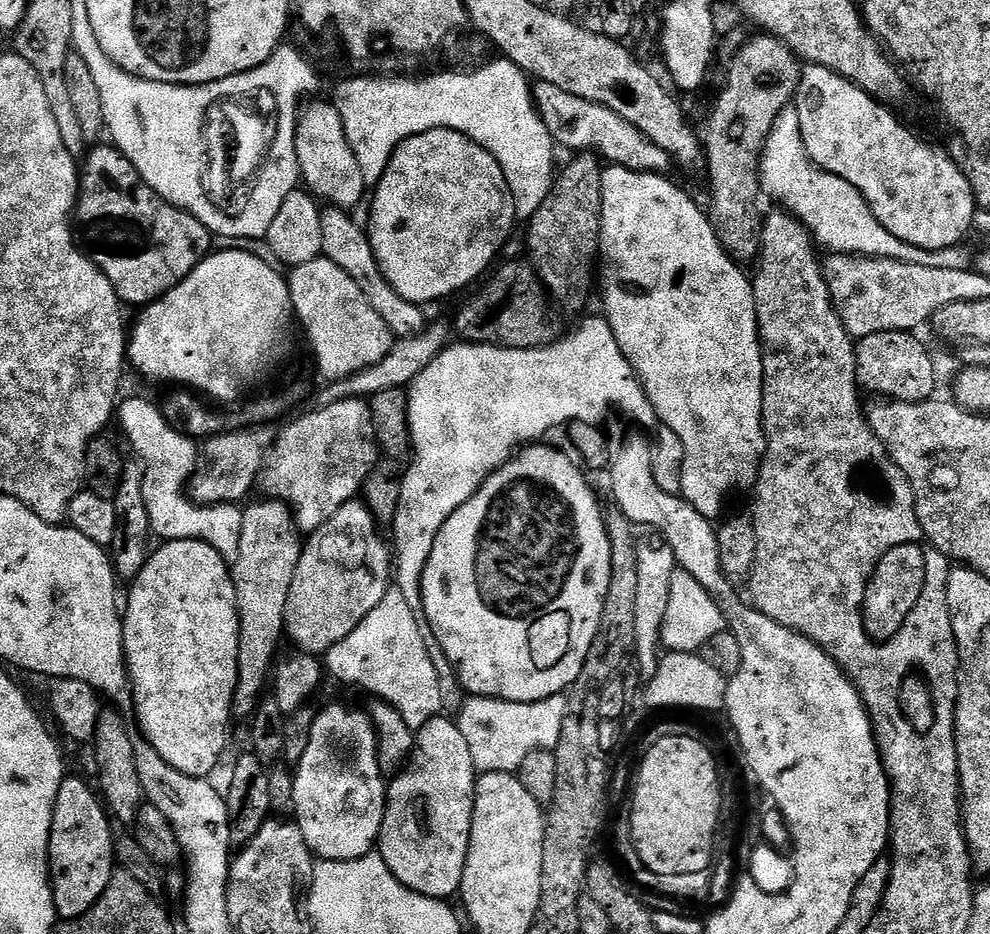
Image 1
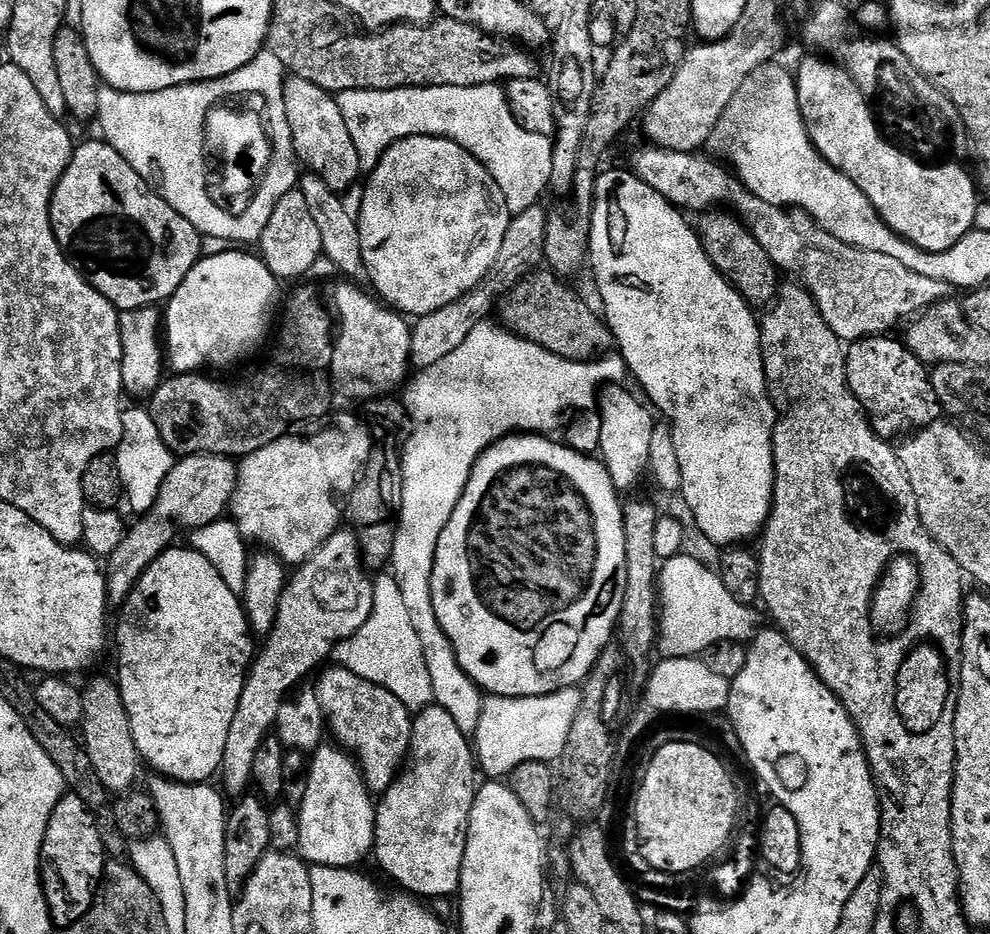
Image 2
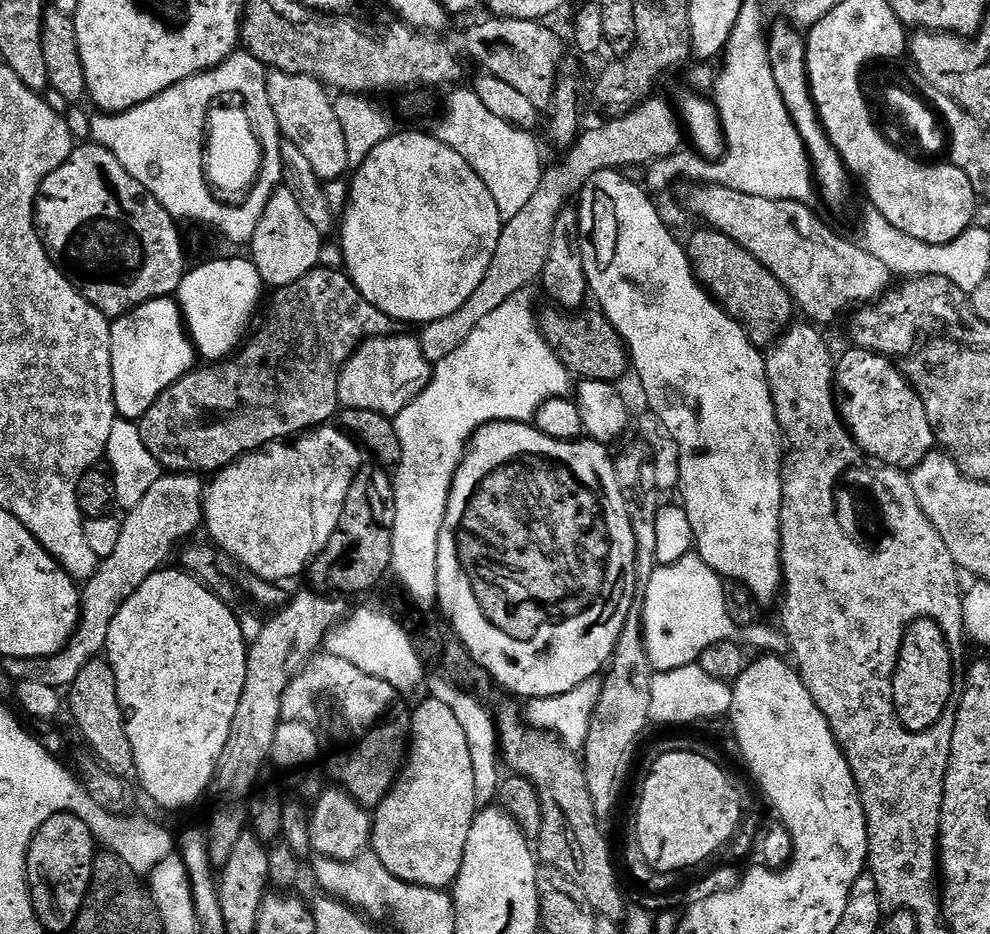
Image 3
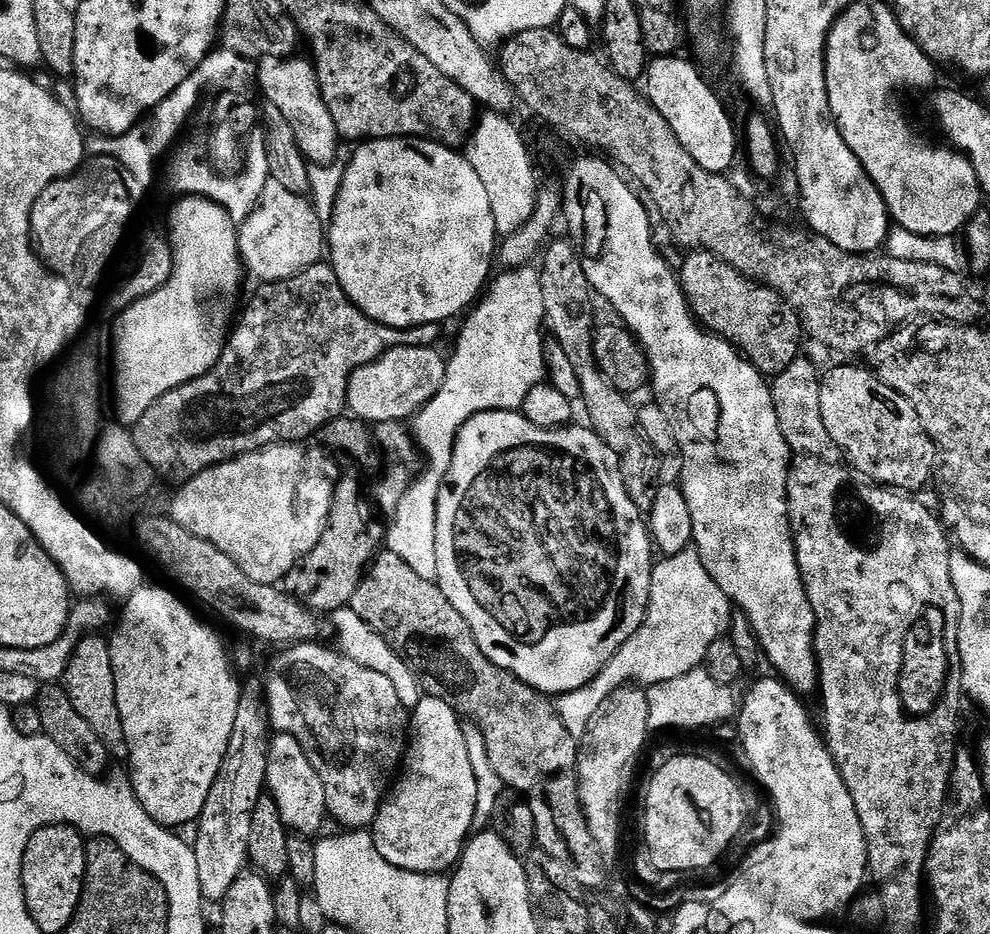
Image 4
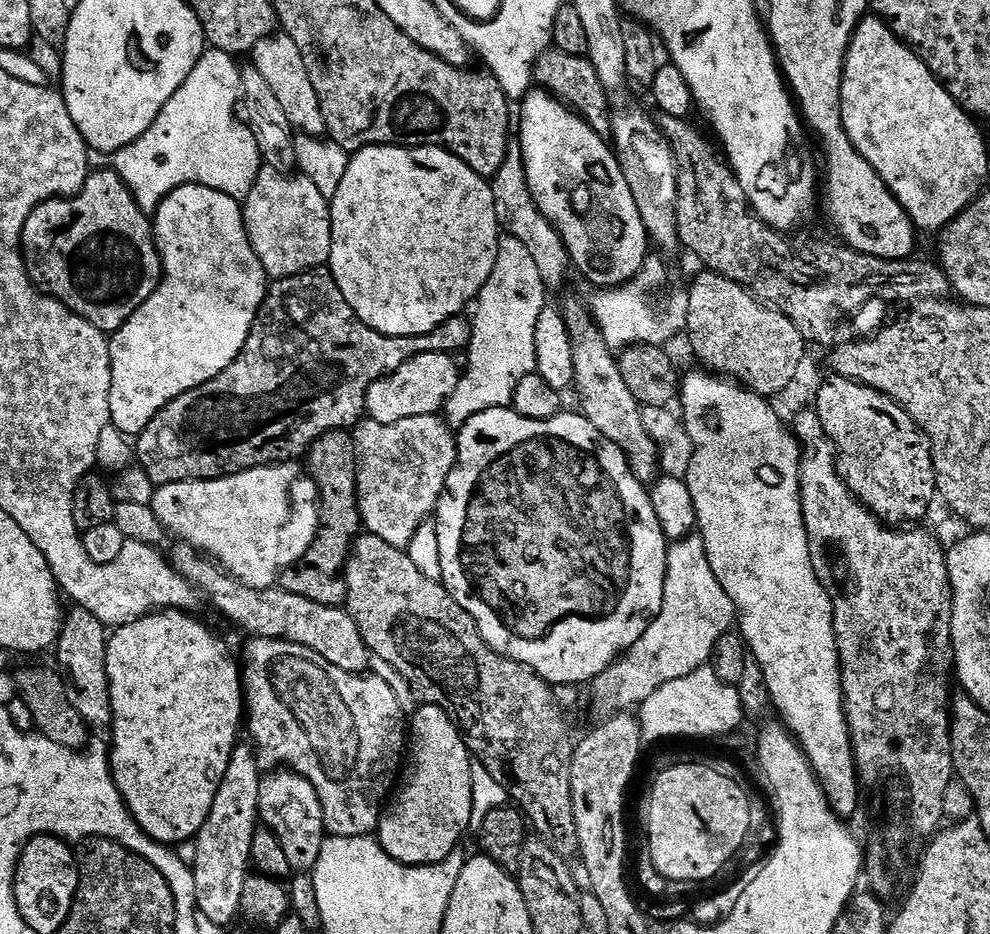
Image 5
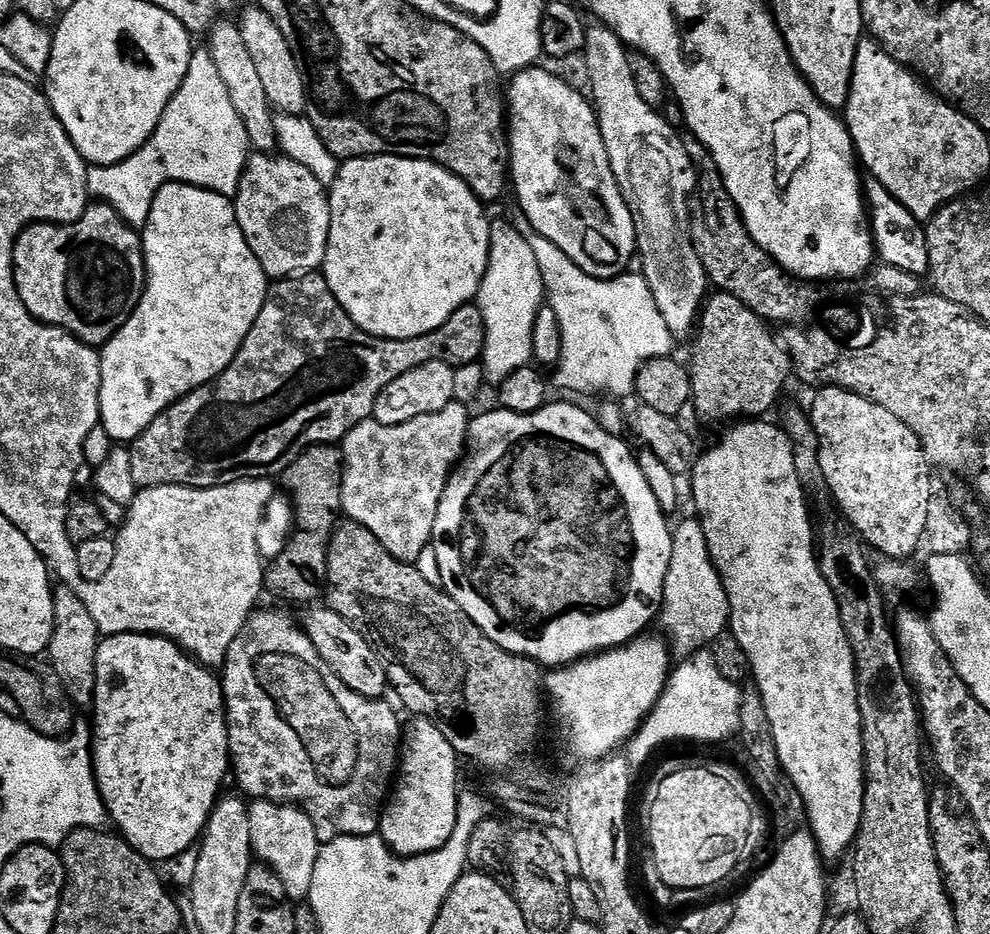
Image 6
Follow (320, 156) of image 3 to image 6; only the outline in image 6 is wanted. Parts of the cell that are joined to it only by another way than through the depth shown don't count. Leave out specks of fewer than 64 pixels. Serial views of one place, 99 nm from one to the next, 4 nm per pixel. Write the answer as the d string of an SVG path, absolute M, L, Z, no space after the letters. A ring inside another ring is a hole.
M249 6L244 13L238 17L242 42L250 50L250 59L258 70L262 86L266 89L266 98L272 104L277 113L286 116L305 115L308 107L308 96L304 93L304 79L298 70L298 62L286 42L282 38L282 30L274 26L274 18L266 14L258 7Z

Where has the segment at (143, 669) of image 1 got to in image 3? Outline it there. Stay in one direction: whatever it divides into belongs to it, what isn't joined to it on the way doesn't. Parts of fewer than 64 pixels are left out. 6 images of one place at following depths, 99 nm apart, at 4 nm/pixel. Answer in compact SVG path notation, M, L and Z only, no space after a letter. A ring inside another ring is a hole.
M165 566L160 571L150 574L128 601L114 614L114 622L110 625L110 634L106 638L104 652L114 670L114 678L118 686L118 702L124 711L124 729L126 738L130 738L130 750L134 750L134 776L140 779L139 787L160 808L169 808L176 812L179 808L188 808L200 799L209 795L212 779L216 773L218 762L222 758L222 750L226 750L226 738L230 738L230 726L234 726L234 714L238 714L238 702L242 698L242 686L246 686L246 666L248 665L248 643L242 638L240 617L232 613L223 604L221 597L208 585L191 576L176 566Z

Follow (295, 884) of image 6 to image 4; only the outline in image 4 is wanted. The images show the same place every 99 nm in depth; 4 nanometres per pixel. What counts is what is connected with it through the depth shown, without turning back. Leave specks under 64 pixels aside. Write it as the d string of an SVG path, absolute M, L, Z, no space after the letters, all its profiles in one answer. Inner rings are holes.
M276 734L269 739L264 783L267 795L276 804L278 814L282 816L282 822L288 827L289 833L315 837L315 832L323 826L328 816L326 790L322 790L322 778L318 778L318 770L310 766L306 750L302 750L302 744L290 734Z

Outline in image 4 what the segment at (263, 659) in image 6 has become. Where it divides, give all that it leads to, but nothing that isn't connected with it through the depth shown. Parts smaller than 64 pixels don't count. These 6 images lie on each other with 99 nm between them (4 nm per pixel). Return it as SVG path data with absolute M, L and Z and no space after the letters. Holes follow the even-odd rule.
M313 642L285 647L281 651L284 653L273 662L272 669L268 672L268 677L262 680L264 699L268 706L268 722L277 733L290 734L296 738L302 744L302 750L306 750L306 758L310 758L310 766L314 766L314 770L318 770L318 778L322 778L322 790L326 790L328 816L331 819L336 819L341 824L341 829L368 830L371 829L372 823L375 822L378 810L383 806L402 767L410 735L410 712L409 709L404 708L389 678L386 678L383 674L375 673L374 670L368 670L365 666L360 666L358 663L344 656L344 653L335 647L323 648L322 645L323 643Z

